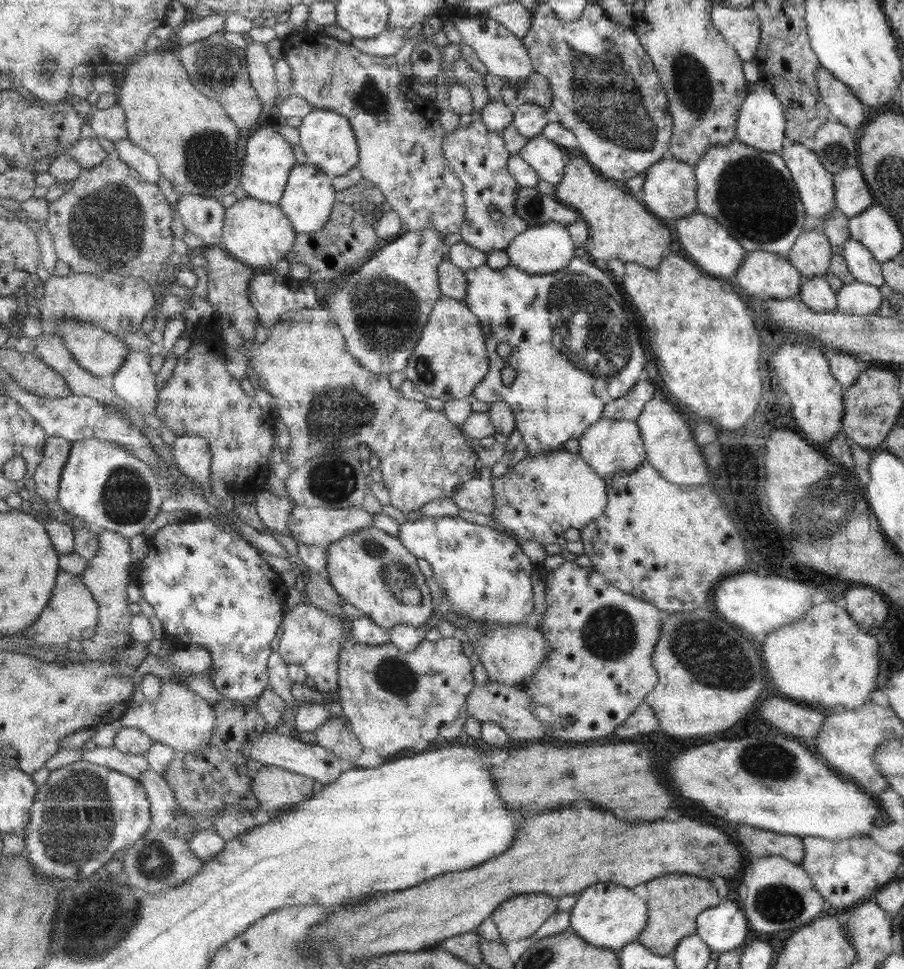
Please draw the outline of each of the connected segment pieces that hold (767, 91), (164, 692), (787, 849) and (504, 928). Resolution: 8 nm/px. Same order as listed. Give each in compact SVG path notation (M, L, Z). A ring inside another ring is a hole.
M761 79L749 84L751 92L748 92L747 100L743 100L742 106L739 107L739 136L737 140L751 148L759 149L759 151L779 153L783 145L786 143L785 117L783 116L783 107L773 94L771 87Z
M162 680L161 696L157 700L145 699L140 706L132 705L120 720L122 727L139 728L153 742L161 742L187 754L199 754L203 748L207 748L207 744L211 744L217 722L214 705L196 696L179 680Z
M737 826L735 834L750 857L781 856L798 865L803 858L803 841L798 836L755 830L751 826Z
M543 893L522 894L501 903L492 915L500 930L500 944L532 938L557 912L557 900Z

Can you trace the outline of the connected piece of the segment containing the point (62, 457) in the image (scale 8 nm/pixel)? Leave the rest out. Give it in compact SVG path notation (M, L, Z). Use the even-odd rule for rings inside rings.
M47 436L46 458L38 465L33 480L32 492L36 498L51 502L58 500L63 468L69 461L71 448L73 441L59 436Z

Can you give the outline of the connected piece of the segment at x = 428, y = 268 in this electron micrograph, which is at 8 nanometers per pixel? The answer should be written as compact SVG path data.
M433 228L405 232L343 279L341 288L324 294L324 306L343 329L347 349L375 373L407 368L434 306L444 295L438 266L447 260L448 250L438 233Z

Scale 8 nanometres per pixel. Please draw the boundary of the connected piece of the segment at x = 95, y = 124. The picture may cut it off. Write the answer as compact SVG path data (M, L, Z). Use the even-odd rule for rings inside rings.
M121 105L96 109L89 119L94 136L101 136L113 143L129 139L126 114Z

